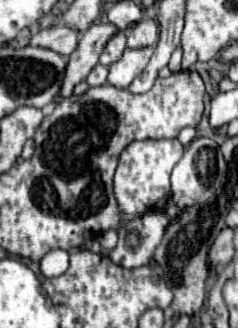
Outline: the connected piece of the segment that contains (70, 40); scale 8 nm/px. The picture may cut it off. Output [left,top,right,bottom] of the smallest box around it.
[30,25,80,57]

